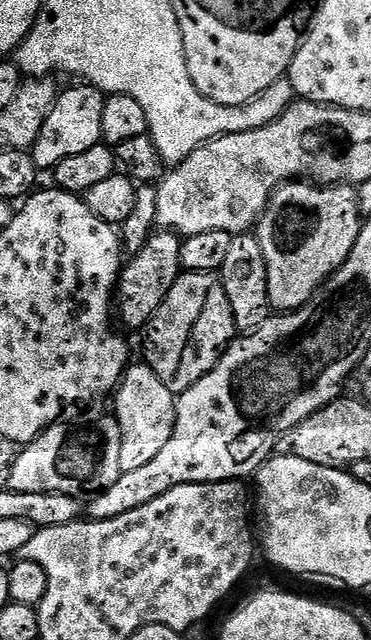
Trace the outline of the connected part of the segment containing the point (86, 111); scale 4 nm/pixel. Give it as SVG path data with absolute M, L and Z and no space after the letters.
M86 82L80 85L80 88L64 87L55 100L53 110L49 110L41 126L41 134L37 134L37 142L29 149L36 169L54 170L57 162L71 157L72 154L81 154L82 151L89 150L89 146L97 146L102 141L101 114L105 110L104 93Z

